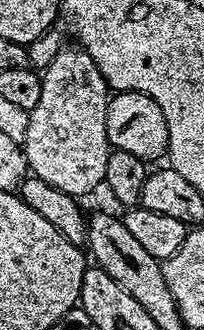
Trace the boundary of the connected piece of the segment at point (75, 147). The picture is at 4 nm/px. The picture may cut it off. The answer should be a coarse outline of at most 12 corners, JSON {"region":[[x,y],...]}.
{"region":[[83,47],[43,71],[29,171],[75,198],[104,183],[110,87]]}

